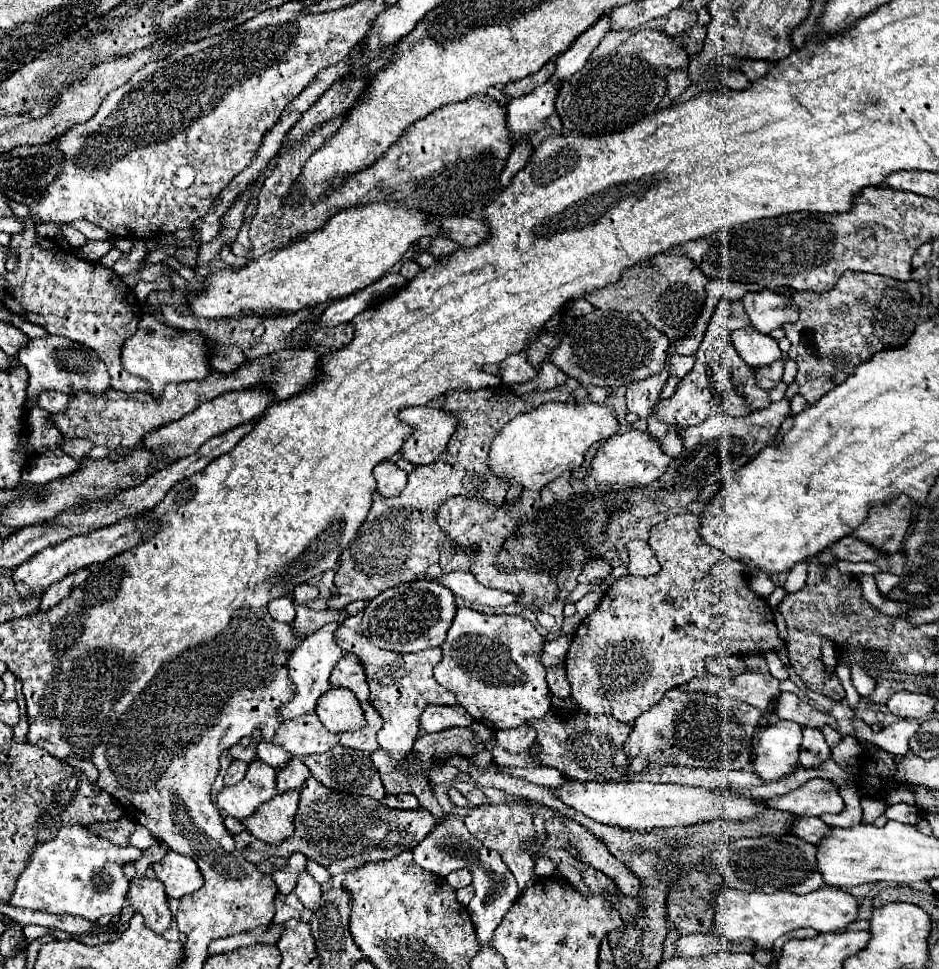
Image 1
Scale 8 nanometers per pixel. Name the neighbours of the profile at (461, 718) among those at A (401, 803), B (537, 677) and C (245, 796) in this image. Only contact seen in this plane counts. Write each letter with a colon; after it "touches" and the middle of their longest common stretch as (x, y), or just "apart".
A: apart
B: touches (466, 711)
C: apart

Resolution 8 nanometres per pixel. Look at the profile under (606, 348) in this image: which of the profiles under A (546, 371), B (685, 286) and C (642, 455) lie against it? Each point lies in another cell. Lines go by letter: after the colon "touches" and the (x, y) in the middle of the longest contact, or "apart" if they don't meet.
A: touches (558, 368)
B: touches (640, 315)
C: apart

